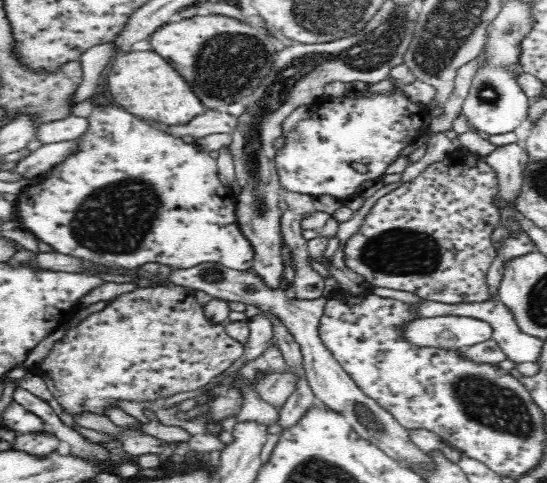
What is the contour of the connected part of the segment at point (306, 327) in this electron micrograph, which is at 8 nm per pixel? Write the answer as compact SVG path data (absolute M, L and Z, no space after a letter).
M56 251L39 252L32 255L33 259L30 263L40 266L40 268L48 270L59 270L71 273L82 273L90 275L116 274L121 276L131 277L130 281L134 281L136 287L146 288L152 285L180 285L194 291L205 291L208 295L226 301L241 301L247 305L254 305L260 308L264 314L278 318L284 326L289 330L289 333L294 337L294 340L300 344L301 354L303 357L303 368L308 386L312 388L317 402L326 405L330 409L341 413L347 418L348 423L353 427L353 430L360 435L362 439L366 439L379 447L386 455L392 457L396 461L409 467L409 464L423 465L423 467L432 467L430 456L424 452L410 439L408 430L400 425L399 421L388 411L386 411L377 401L368 397L357 385L356 382L346 373L342 366L336 361L332 352L323 344L319 337L320 318L324 313L328 301L328 295L319 297L313 300L298 300L294 297L289 297L282 288L276 289L265 284L265 281L252 270L239 271L229 269L218 263L202 263L201 265L189 269L171 270L167 276L158 276L158 273L148 273L138 270L124 270L122 268L106 268L102 265L97 265L78 257L64 255Z

